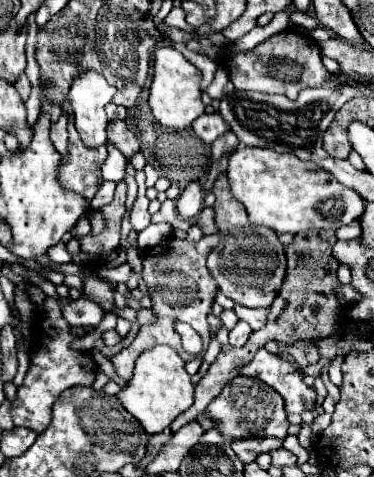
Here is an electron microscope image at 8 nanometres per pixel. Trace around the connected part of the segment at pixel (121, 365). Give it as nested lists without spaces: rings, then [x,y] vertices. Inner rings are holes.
[[[211,234],[211,236],[203,236],[199,242],[187,242],[187,240],[177,240],[175,238],[175,248],[165,248],[165,246],[155,246],[151,250],[147,250],[143,254],[143,270],[141,270],[141,278],[145,280],[147,288],[149,288],[149,296],[153,300],[153,312],[157,316],[155,324],[147,324],[141,326],[135,340],[131,342],[131,346],[123,348],[121,352],[111,356],[113,368],[115,372],[129,380],[133,374],[133,364],[135,358],[145,350],[145,340],[149,346],[155,344],[167,344],[171,348],[177,350],[177,354],[183,360],[193,360],[193,358],[201,358],[207,344],[209,344],[209,324],[207,324],[207,314],[211,312],[213,306],[213,298],[217,292],[215,286],[215,278],[211,278],[211,272],[205,268],[205,258],[207,254],[219,244],[219,234]],[[181,320],[187,322],[189,326],[193,326],[197,330],[197,334],[203,338],[203,350],[197,356],[189,356],[185,354],[185,350],[181,348],[181,338],[179,334],[173,330],[173,322]]]

